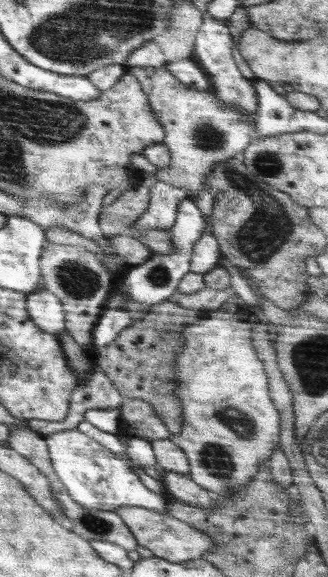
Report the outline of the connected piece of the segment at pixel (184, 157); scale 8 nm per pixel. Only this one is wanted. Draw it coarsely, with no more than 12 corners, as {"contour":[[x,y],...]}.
{"contour":[[135,65],[166,134],[166,182],[197,197],[213,167],[240,157],[255,117],[184,85]]}

